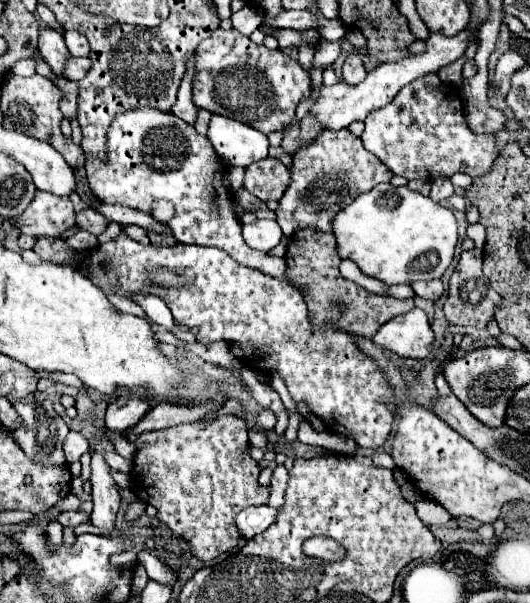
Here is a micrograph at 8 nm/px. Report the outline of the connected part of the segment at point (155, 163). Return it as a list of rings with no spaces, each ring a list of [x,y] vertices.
[[[152,108],[122,112],[108,130],[108,158],[110,162],[106,164],[94,158],[86,160],[88,182],[100,202],[128,204],[130,208],[150,212],[154,200],[170,200],[176,206],[176,214],[168,222],[168,228],[178,242],[220,248],[238,264],[286,280],[284,258],[256,252],[244,242],[242,226],[232,210],[230,192],[222,184],[226,168],[210,140],[200,136],[194,126],[172,112],[156,112]]]

